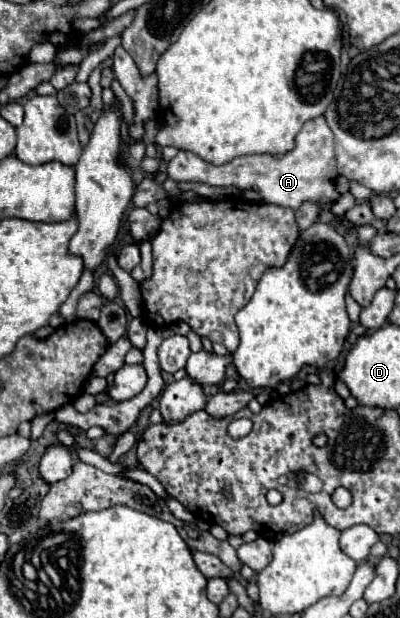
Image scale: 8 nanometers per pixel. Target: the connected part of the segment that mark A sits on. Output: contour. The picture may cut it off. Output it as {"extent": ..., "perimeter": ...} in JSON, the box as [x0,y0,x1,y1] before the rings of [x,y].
{"extent":[167,117,339,211],"perimeter":[[[315,117],[307,121],[295,137],[295,147],[281,159],[273,155],[247,155],[237,157],[225,165],[211,165],[197,157],[191,151],[179,151],[167,167],[169,179],[181,181],[199,181],[215,187],[237,187],[239,191],[255,191],[261,201],[275,203],[297,211],[305,201],[317,203],[319,207],[331,205],[339,199],[335,189],[335,151],[333,151],[333,131],[329,129],[325,117]]]}

